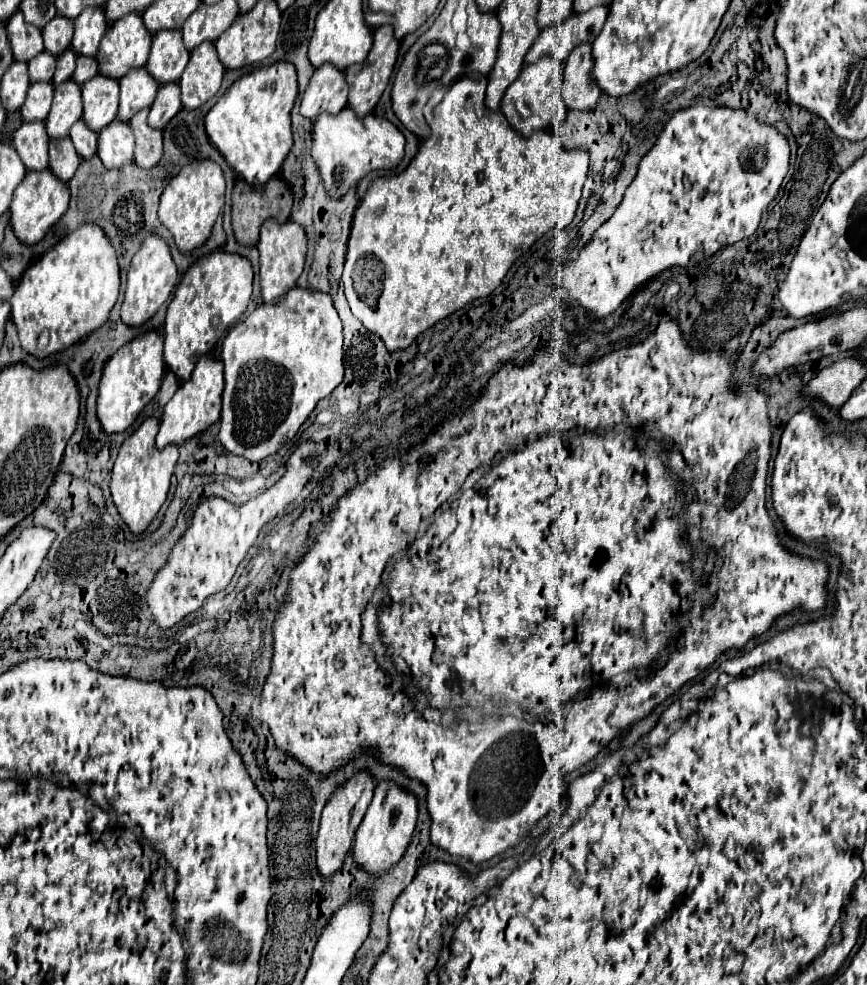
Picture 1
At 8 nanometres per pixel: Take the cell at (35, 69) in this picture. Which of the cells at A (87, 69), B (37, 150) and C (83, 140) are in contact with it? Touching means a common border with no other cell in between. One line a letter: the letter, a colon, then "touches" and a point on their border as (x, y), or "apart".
A: apart
B: apart
C: apart

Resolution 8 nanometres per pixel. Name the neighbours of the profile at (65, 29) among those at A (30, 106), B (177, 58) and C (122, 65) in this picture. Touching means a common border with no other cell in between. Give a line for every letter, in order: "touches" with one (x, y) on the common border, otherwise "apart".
A: apart
B: apart
C: apart

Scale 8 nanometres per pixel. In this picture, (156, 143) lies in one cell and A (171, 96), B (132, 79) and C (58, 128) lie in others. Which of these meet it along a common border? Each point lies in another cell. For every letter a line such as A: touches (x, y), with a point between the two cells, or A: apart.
A: touches (149, 124)
B: touches (137, 112)
C: apart

